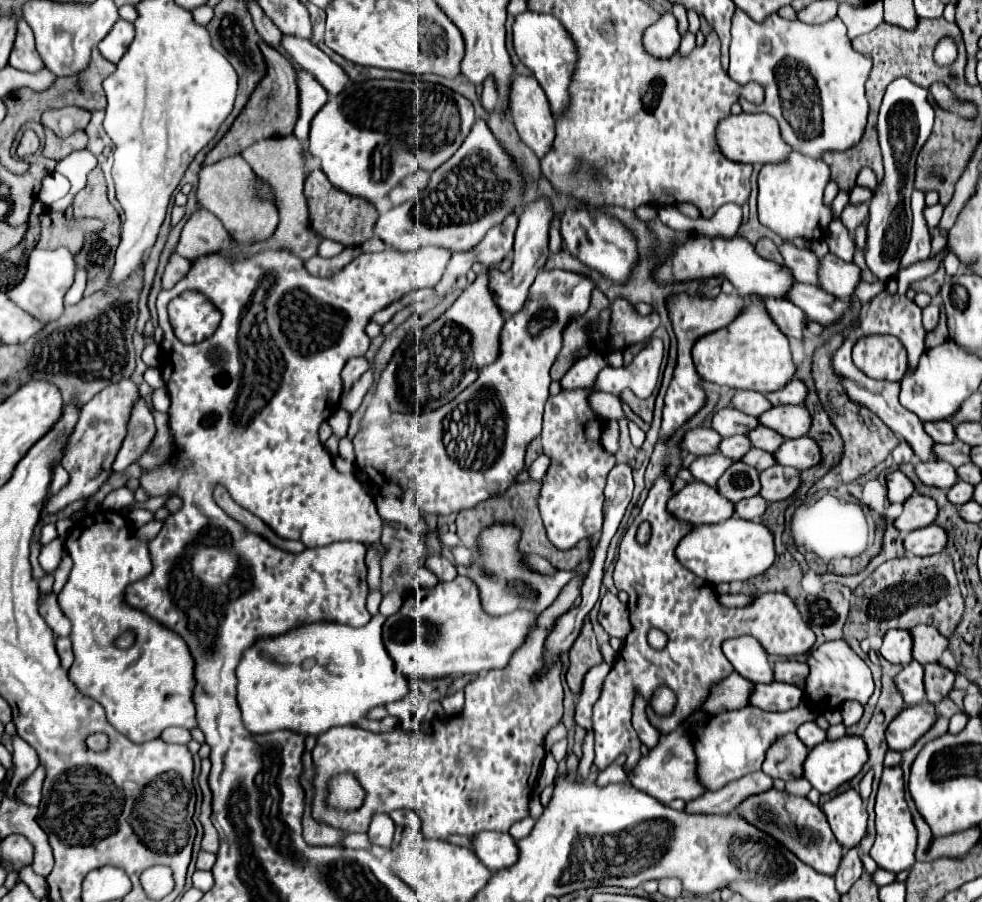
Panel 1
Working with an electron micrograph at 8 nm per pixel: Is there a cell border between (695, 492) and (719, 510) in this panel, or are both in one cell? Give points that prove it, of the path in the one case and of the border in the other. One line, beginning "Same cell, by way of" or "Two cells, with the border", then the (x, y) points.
Same cell, by way of (707, 498)

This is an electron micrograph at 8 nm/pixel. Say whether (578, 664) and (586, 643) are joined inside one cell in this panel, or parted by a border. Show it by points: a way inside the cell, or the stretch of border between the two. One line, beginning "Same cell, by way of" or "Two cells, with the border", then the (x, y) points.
Same cell, by way of (581, 654)

